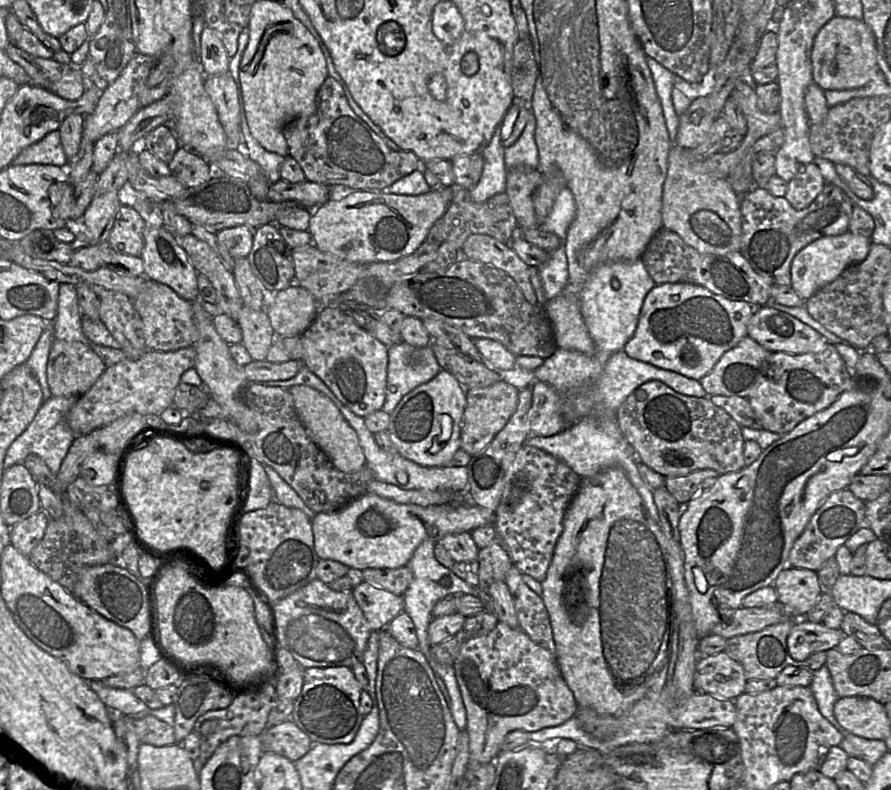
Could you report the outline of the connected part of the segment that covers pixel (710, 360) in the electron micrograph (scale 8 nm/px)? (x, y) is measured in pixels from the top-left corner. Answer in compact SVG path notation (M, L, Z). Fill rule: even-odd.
M656 284L644 299L636 329L624 351L635 360L700 380L713 369L725 352L747 336L747 325L755 308L744 301L729 300L697 284Z

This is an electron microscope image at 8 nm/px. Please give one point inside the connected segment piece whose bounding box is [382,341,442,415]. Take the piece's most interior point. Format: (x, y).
(409, 367)

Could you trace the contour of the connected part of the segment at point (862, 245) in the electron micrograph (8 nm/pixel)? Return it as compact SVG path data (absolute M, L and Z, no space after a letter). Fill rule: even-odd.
M850 231L837 236L825 236L808 244L793 258L791 288L804 301L813 296L821 288L835 280L846 268L863 261L870 250L871 239Z

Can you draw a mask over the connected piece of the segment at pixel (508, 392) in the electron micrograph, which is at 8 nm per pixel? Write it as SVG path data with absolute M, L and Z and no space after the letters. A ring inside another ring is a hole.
M505 380L490 386L466 389L466 407L462 418L460 446L470 456L484 450L505 427L518 405L519 390Z

